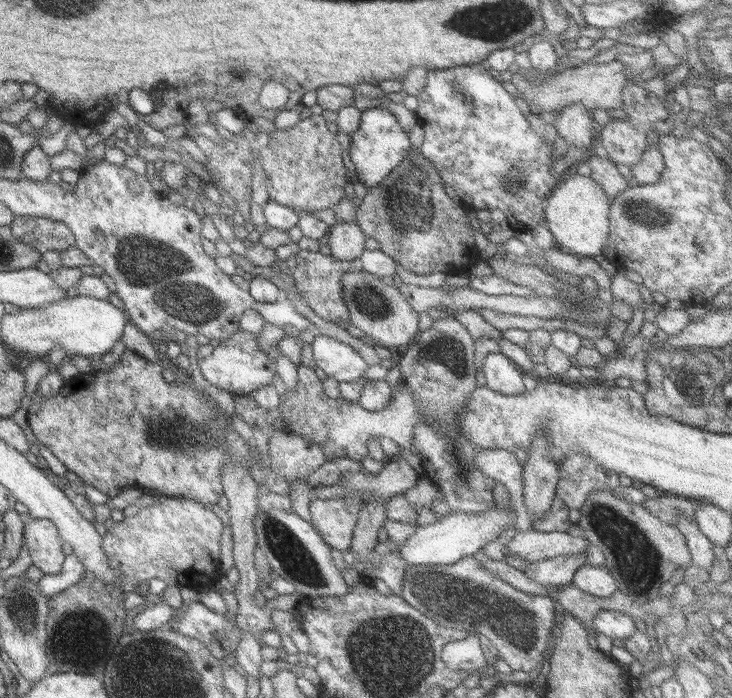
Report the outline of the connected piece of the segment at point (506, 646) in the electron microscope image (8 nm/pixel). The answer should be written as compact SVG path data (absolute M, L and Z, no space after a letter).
M474 556L448 566L407 567L400 596L412 608L444 628L483 635L499 652L498 658L504 660L512 670L522 670L533 675L553 652L556 629L555 600L550 595L536 596L519 592L502 580L496 579L474 559Z

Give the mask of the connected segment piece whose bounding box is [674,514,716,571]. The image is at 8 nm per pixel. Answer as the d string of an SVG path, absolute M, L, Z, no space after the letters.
M679 514L675 521L677 524L674 524L674 526L686 539L691 565L708 571L714 565L714 561L716 561L716 558L714 558L714 545L702 534L698 525L691 520Z

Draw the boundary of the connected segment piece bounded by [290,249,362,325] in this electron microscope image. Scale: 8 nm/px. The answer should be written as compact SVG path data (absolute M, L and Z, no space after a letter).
M301 249L296 254L296 266L290 269L290 274L307 305L324 320L330 320L339 325L342 321L349 322L348 311L342 298L341 276L345 272L359 271L360 269L362 268L359 258L346 262L334 258L332 255Z

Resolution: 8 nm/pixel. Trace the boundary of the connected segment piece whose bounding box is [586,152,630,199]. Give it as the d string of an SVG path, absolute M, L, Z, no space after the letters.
M591 152L586 162L588 162L588 166L592 170L590 178L595 180L611 199L630 186L630 182L624 179L616 169L617 164L612 163L609 159L599 158Z

